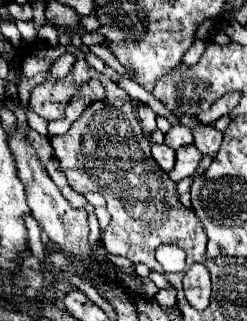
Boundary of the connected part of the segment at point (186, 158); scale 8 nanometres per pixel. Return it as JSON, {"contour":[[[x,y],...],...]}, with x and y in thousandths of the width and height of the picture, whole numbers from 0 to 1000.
{"contour":[[[761,449],[761,455],[737,455],[713,467],[713,517],[704,530],[688,530],[680,542],[729,567],[737,555],[761,555],[761,548],[785,548],[794,542],[794,523],[818,498],[818,474],[785,455],[785,449]]]}

